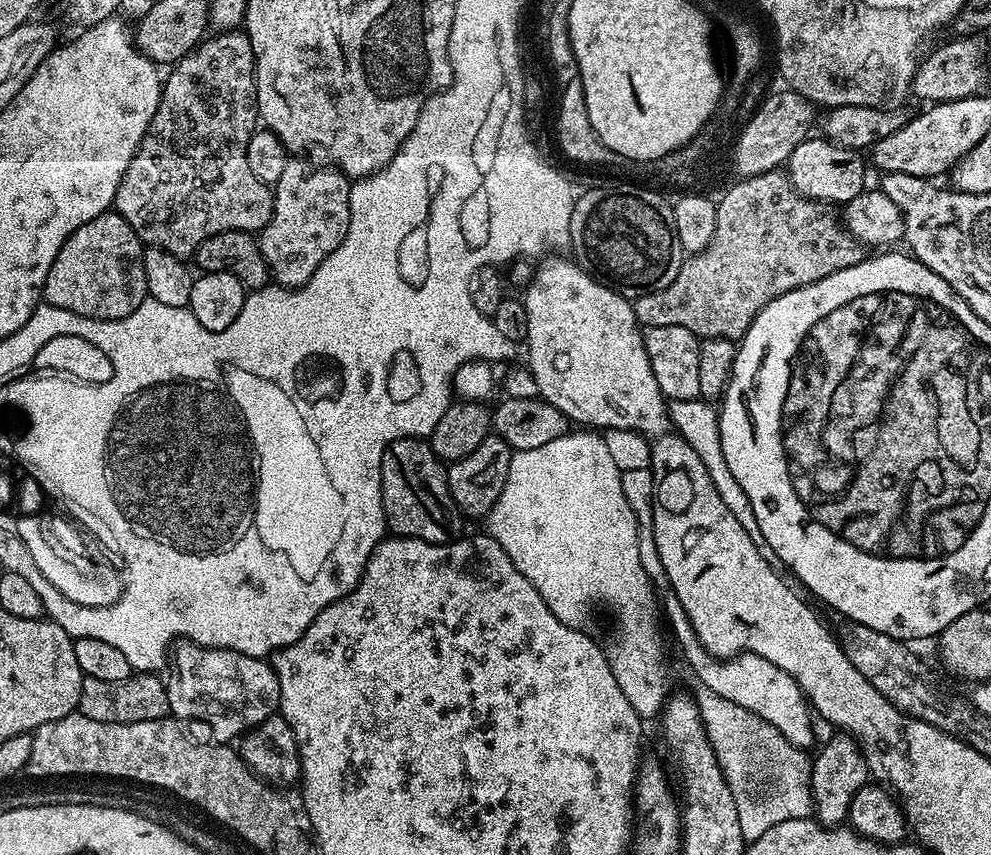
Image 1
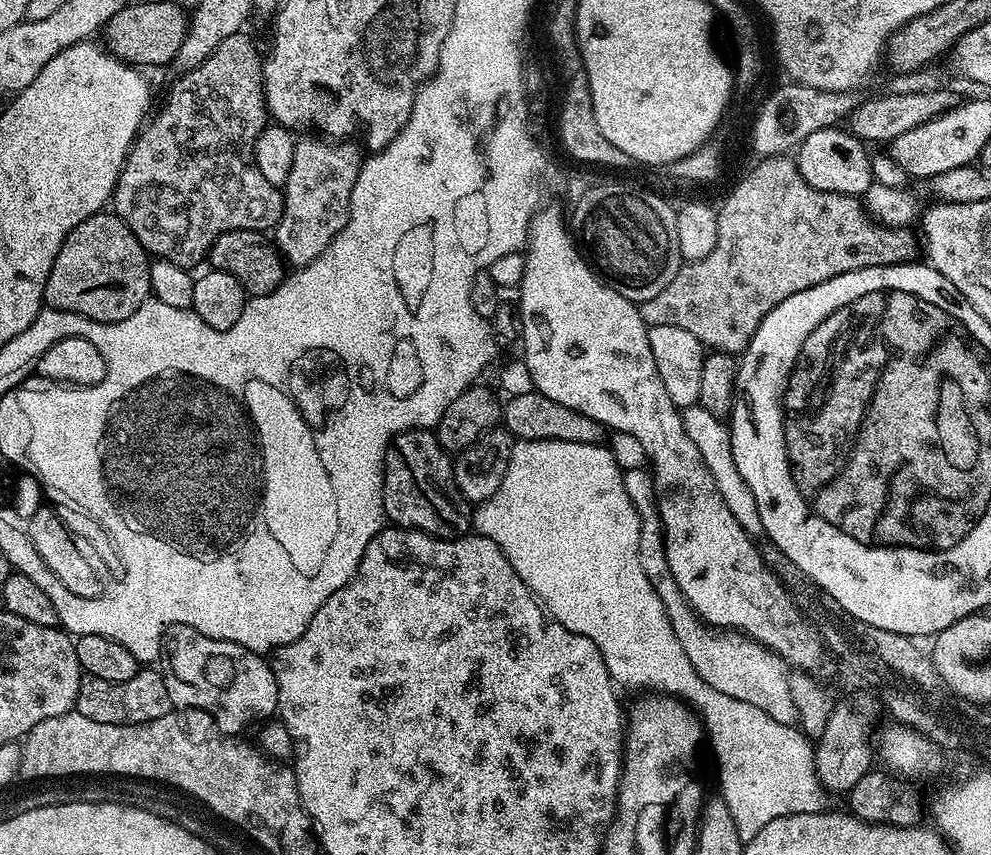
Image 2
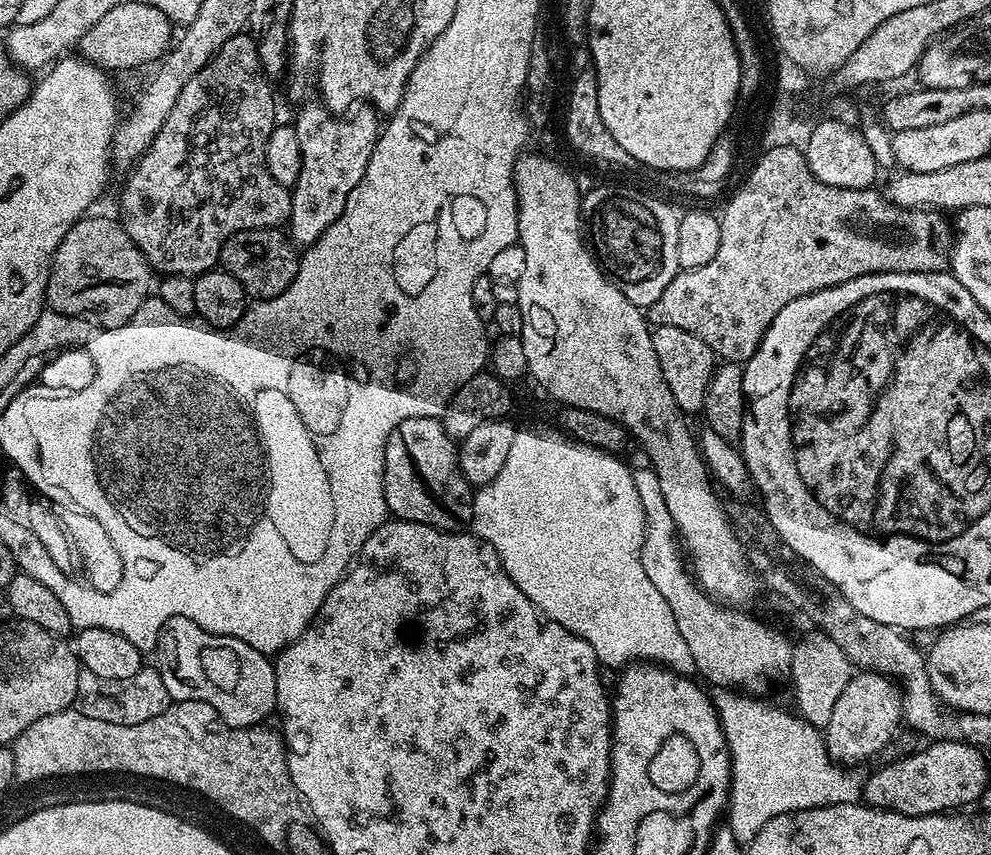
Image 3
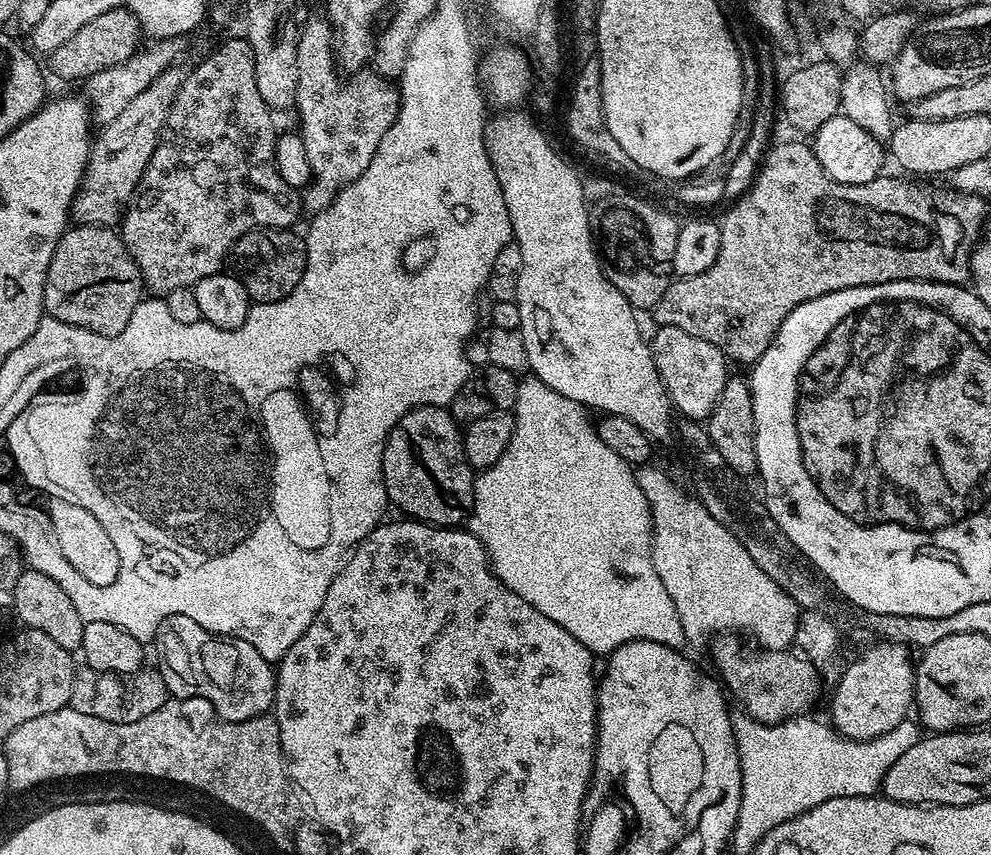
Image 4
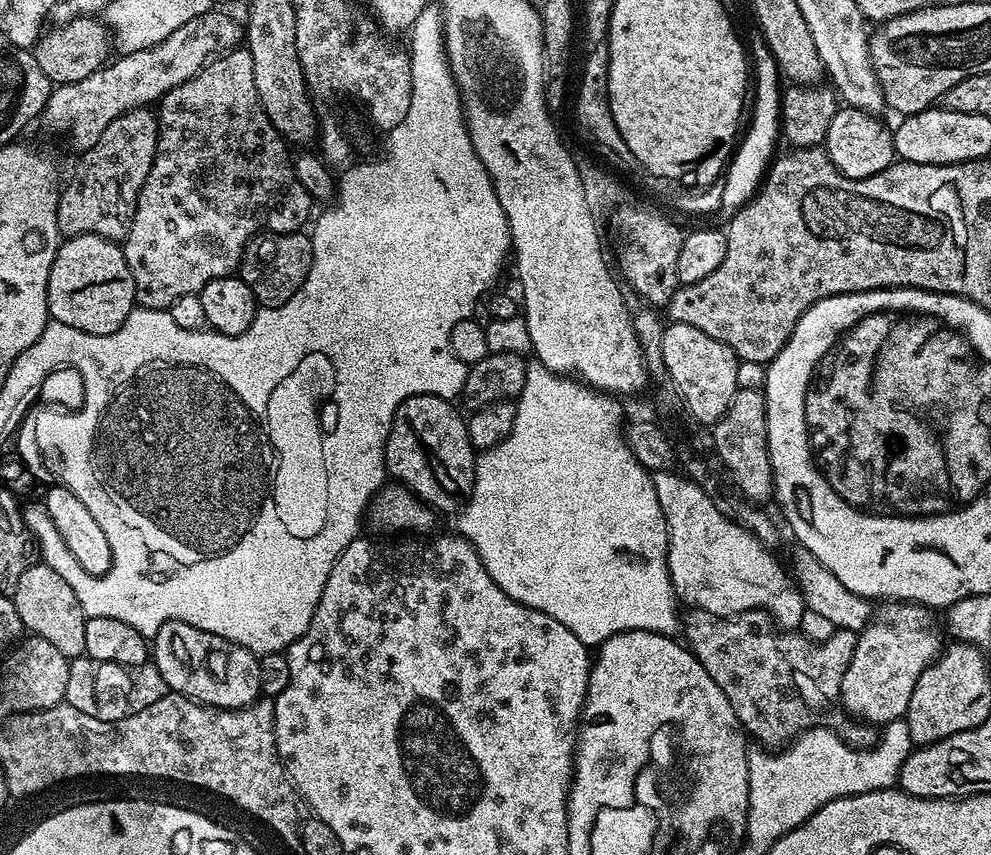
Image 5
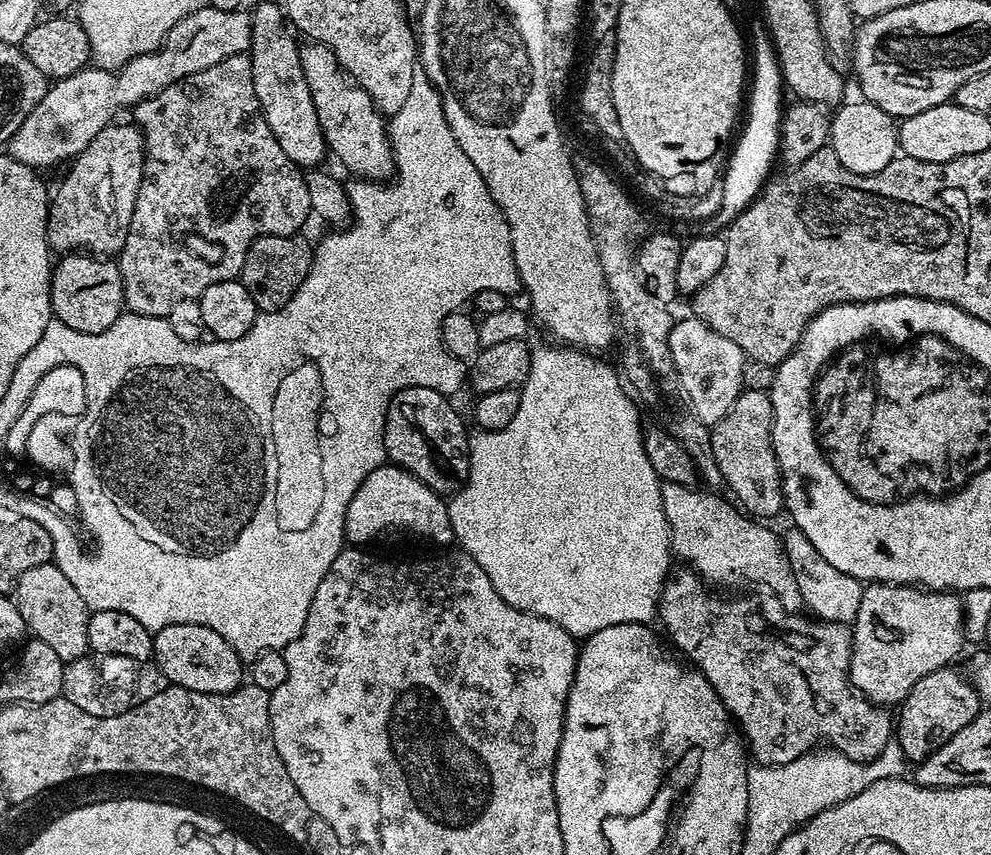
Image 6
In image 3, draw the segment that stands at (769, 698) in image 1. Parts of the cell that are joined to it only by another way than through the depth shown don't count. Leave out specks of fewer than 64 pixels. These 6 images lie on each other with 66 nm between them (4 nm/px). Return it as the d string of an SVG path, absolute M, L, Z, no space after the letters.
M651 466L637 468L633 471L632 481L638 490L638 498L642 498L642 510L646 514L642 567L650 581L654 582L655 589L666 598L678 622L678 631L690 650L690 658L694 658L696 672L720 690L756 690L752 688L762 687L768 676L787 673L792 662L794 644L791 639L788 641L778 629L763 624L748 610L721 606L696 583L686 567L676 523L670 518L666 498L662 498L656 471Z

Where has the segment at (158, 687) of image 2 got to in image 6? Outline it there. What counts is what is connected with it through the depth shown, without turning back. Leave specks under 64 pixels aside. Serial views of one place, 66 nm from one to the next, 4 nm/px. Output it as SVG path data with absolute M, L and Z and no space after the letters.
M89 654L64 665L63 699L74 702L78 710L95 716L117 716L150 698L162 694L169 682L162 670L152 662L141 662L121 656L97 656Z

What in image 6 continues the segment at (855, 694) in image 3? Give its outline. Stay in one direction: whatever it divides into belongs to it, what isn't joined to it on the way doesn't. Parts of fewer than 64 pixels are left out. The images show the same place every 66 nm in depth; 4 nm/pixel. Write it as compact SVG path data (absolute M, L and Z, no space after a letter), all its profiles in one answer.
M869 583L862 594L862 602L858 606L858 614L850 627L852 629L852 666L849 675L852 685L855 691L863 692L865 696L873 701L883 702L888 706L903 704L905 698L910 694L914 682L918 682L923 676L930 674L934 670L949 667L953 663L952 659L959 654L960 647L965 647L966 644L964 638L964 601L957 593L951 590L925 590L919 586L892 586L886 590L883 583Z

